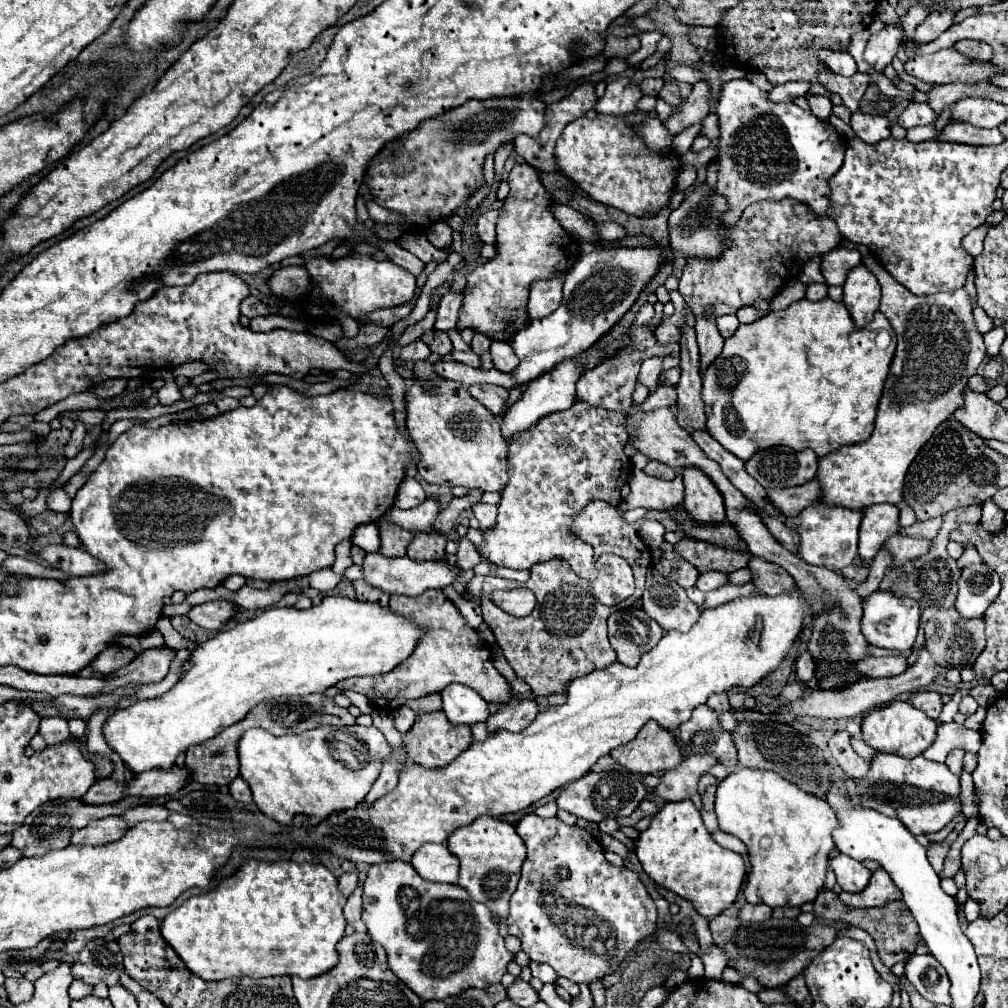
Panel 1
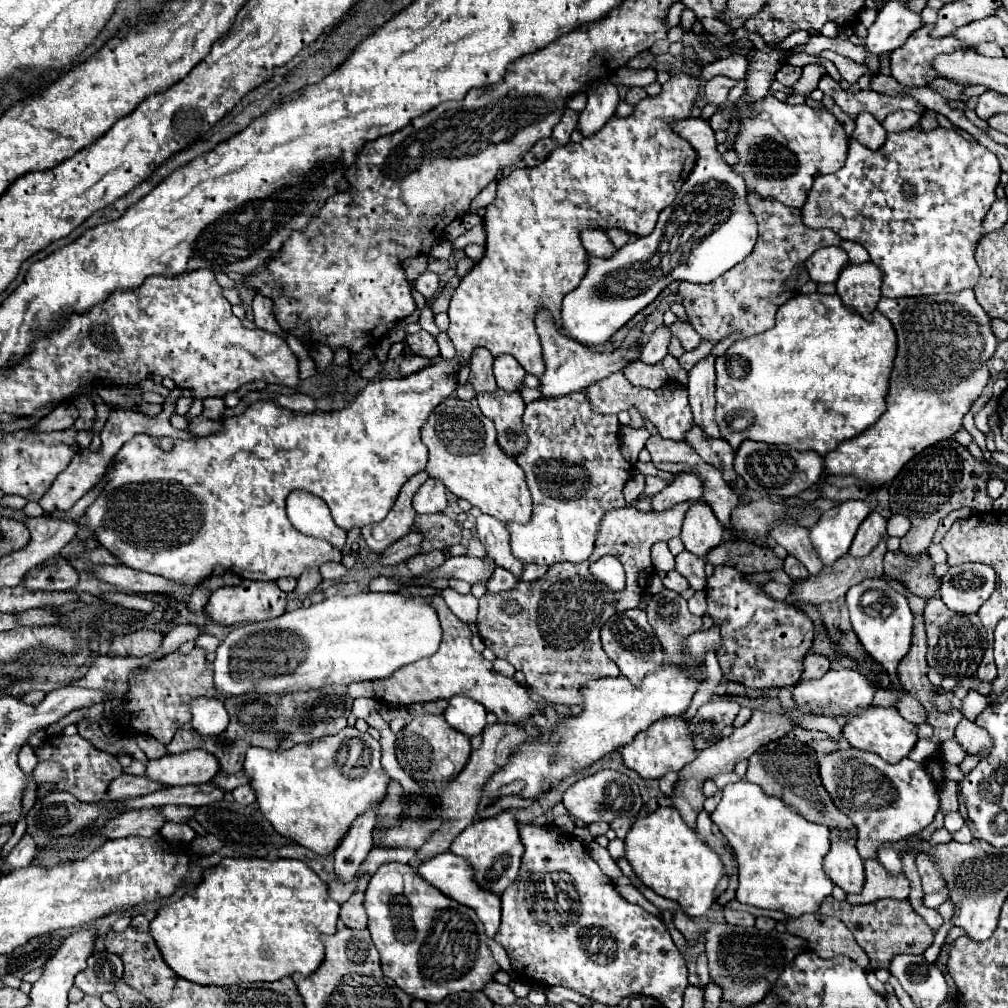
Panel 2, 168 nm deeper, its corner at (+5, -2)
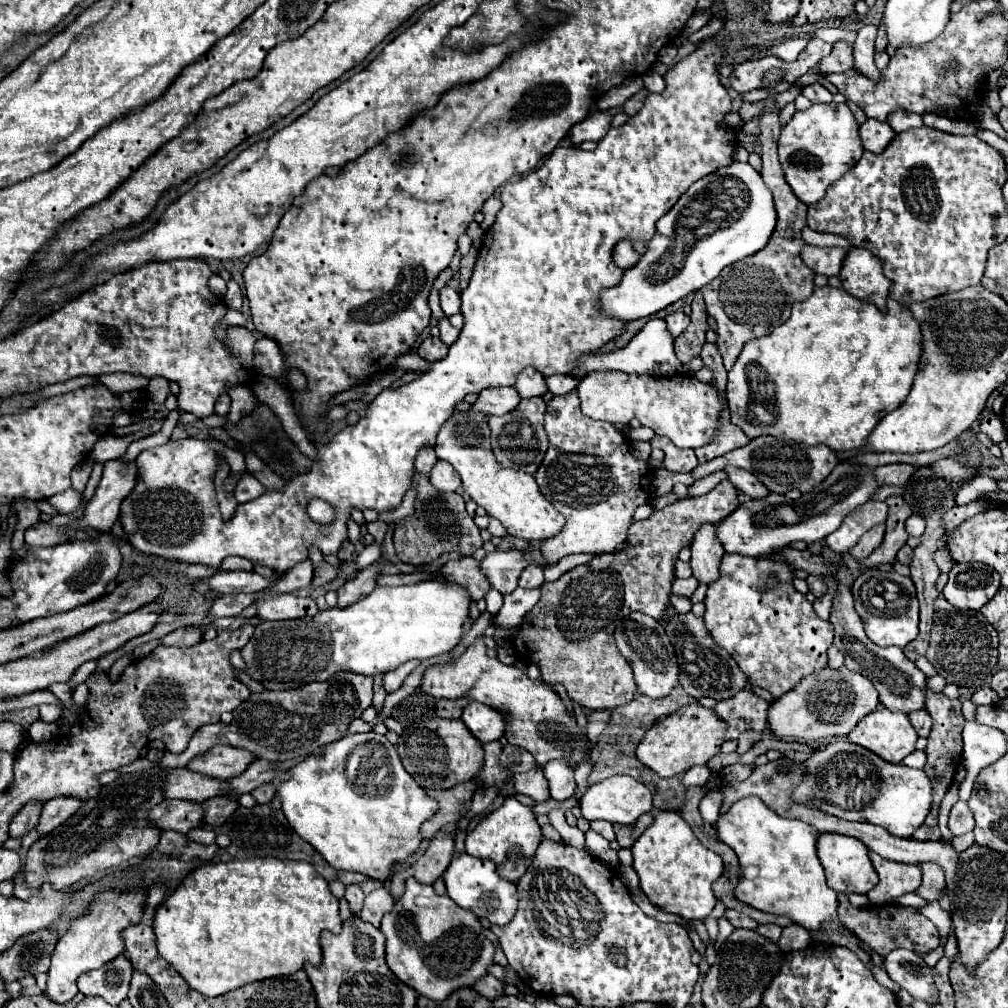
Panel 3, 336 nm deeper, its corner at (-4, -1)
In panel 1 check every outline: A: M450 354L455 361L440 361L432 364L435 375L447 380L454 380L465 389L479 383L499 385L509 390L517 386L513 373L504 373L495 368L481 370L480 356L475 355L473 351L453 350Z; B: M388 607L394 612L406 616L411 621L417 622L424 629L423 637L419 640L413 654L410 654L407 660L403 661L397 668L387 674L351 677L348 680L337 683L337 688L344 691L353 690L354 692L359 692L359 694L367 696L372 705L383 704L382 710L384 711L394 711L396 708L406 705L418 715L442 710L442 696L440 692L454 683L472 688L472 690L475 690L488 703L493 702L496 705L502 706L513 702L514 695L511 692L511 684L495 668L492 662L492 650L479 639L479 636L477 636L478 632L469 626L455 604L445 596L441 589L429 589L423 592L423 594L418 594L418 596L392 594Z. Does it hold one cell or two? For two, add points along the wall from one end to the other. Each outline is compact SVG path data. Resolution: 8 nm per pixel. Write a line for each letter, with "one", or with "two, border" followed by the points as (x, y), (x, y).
A: two, border (453, 361), (459, 361), (479, 368)
B: two, border (439, 693), (429, 693), (416, 697), (410, 699), (406, 704)

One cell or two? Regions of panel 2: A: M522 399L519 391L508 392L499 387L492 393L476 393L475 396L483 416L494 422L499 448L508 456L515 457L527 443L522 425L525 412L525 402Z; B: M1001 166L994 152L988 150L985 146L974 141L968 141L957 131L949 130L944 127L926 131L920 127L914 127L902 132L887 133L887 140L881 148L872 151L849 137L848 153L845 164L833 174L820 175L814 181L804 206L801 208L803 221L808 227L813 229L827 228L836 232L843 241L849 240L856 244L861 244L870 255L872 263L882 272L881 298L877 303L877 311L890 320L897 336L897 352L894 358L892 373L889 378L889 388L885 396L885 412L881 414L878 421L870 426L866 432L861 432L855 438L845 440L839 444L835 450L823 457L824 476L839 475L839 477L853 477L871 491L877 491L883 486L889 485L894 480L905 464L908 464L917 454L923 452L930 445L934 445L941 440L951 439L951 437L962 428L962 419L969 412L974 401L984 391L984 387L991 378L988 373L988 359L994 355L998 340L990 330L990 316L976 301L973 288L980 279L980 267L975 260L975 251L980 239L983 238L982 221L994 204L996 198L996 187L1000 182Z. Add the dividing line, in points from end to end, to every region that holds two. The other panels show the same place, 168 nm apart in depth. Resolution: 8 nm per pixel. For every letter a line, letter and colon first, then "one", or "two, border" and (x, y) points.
A: one
B: two, border (972, 289), (965, 288), (955, 292), (919, 296), (881, 297)

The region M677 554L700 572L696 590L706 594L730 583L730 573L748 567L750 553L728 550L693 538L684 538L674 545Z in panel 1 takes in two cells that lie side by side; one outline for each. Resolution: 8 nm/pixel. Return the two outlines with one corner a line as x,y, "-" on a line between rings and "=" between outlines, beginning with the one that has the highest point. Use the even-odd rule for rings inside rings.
693,538
680,540
674,549
700,573
717,571
729,576
735,570
748,567
751,561
750,553
728,550
=
717,571
702,572
699,575
699,579
697,579
695,588
706,594
712,590
718,590
718,588
725,586
727,583
730,583
730,577
725,573

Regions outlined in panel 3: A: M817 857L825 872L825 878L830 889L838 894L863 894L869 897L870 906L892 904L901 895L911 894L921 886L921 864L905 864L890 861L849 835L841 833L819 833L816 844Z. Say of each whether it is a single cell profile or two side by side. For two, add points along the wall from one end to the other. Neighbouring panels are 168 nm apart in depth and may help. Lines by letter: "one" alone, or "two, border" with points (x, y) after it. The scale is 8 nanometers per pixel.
A: two, border (868, 850), (867, 853), (878, 880), (865, 893)

